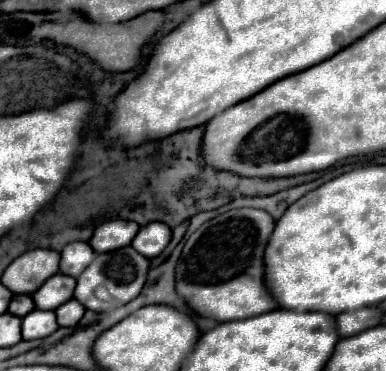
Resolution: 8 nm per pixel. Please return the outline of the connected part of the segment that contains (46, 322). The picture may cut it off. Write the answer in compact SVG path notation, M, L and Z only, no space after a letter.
M36 308L22 318L22 340L46 338L56 330L58 330L58 322L54 312L44 312Z

